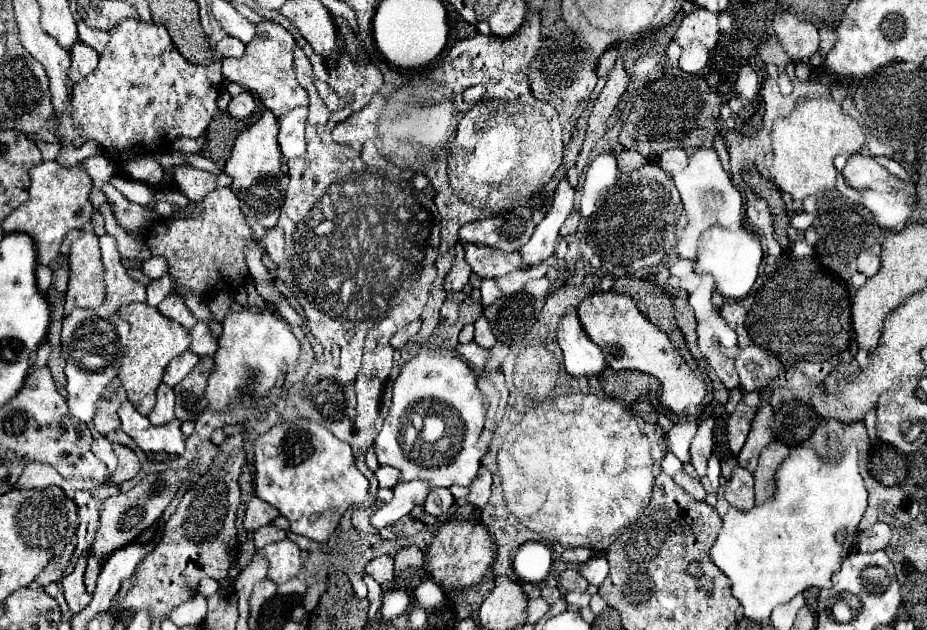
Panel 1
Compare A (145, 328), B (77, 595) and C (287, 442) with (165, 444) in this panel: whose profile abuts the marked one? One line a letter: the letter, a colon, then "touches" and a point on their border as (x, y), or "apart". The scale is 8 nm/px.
A: touches (136, 409)
B: apart
C: apart

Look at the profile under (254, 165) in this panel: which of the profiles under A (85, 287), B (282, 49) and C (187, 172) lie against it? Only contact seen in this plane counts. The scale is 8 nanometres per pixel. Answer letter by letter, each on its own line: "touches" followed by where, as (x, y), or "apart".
A: apart
B: touches (271, 113)
C: touches (230, 176)

